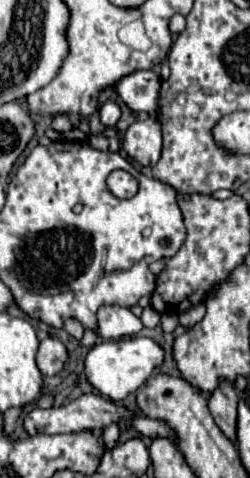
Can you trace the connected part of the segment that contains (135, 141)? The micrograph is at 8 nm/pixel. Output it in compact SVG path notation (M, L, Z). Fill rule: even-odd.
M155 118L135 120L123 136L125 152L141 166L155 166L161 154L161 124Z

